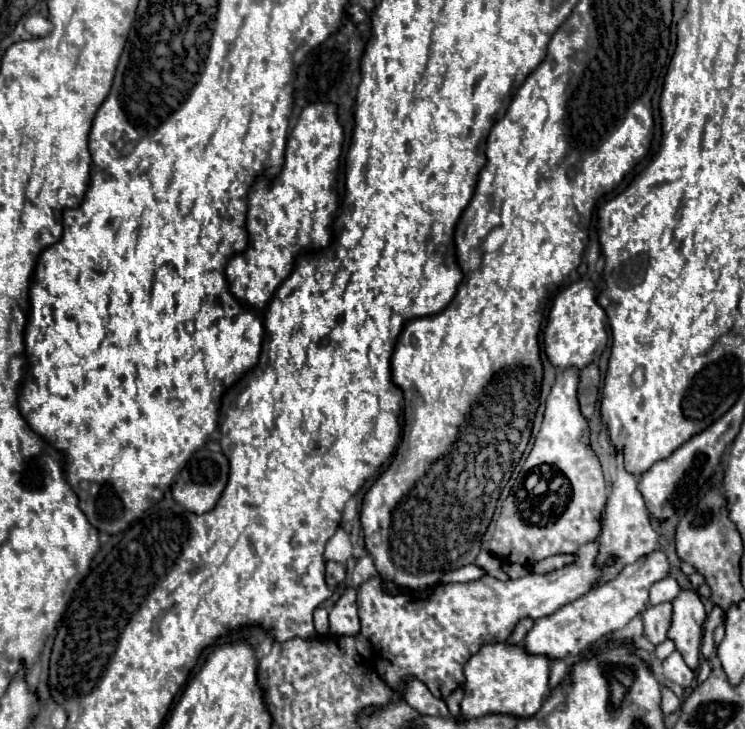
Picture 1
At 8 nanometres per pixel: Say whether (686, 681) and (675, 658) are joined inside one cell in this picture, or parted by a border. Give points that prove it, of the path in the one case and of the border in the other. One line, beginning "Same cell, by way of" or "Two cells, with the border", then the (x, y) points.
Same cell, by way of (688, 676)

